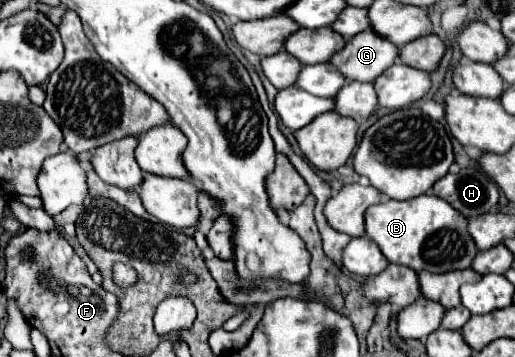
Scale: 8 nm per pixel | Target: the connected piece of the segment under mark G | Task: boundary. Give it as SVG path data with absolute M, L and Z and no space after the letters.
M367 29L351 39L347 45L331 59L331 63L349 79L349 81L373 81L387 67L391 67L399 57L399 47L391 41L375 35Z

